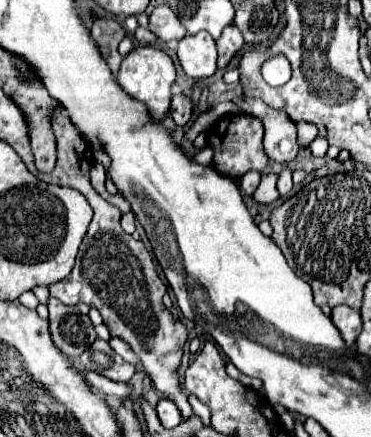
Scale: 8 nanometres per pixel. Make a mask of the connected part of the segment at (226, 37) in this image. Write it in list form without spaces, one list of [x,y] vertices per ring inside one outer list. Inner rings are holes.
[[[228,26],[228,30],[224,30],[224,34],[218,38],[216,44],[218,44],[218,68],[222,68],[222,70],[236,56],[236,52],[240,52],[246,46],[246,42],[236,26]]]

